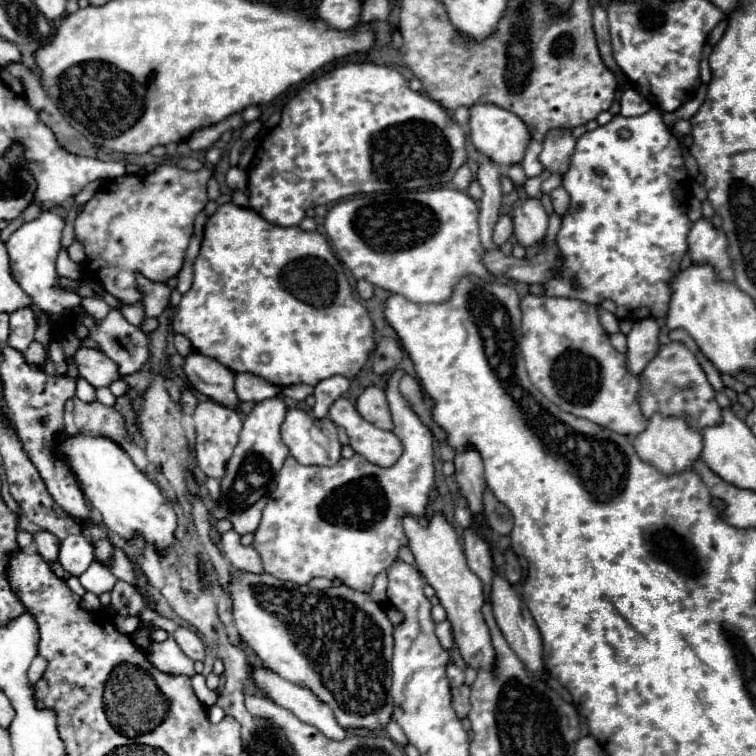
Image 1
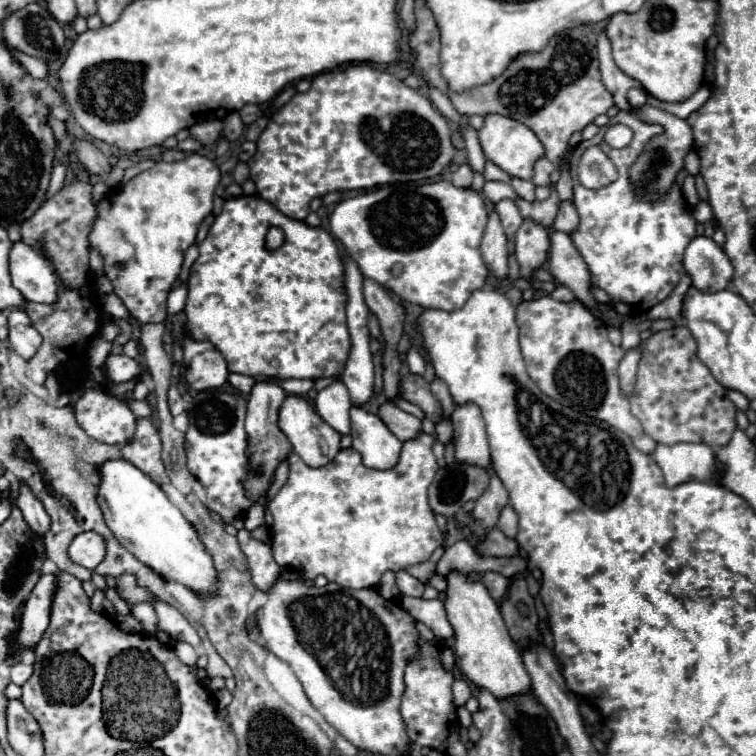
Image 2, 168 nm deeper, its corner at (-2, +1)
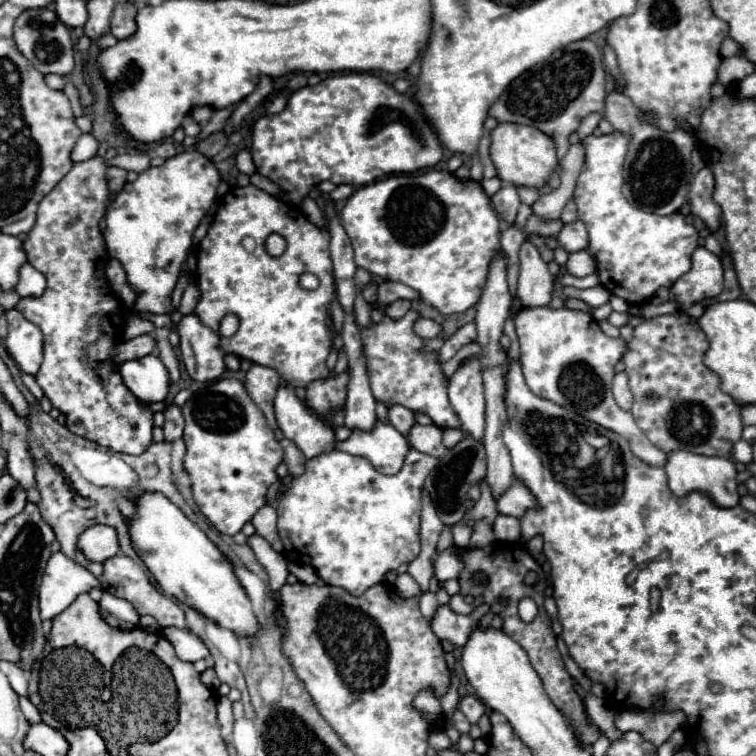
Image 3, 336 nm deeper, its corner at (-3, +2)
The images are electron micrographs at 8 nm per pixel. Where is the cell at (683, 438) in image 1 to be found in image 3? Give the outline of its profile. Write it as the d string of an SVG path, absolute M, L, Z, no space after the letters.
M674 450L674 452L668 452L664 470L668 476L668 486L676 496L684 496L692 490L702 490L702 492L708 492L716 504L726 508L736 506L740 500L736 490L736 466L726 456L702 456L686 450Z

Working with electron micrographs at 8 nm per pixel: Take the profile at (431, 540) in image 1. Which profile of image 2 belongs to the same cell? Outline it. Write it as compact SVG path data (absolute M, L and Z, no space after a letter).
M449 573L447 583L449 583L449 589L445 599L445 609L449 615L449 623L455 629L453 651L463 675L479 689L487 689L489 693L499 697L499 701L503 701L503 697L529 693L531 677L523 665L521 651L509 637L503 617L497 609L497 603L489 597L489 591L485 589L485 585L481 581L471 583L461 573Z

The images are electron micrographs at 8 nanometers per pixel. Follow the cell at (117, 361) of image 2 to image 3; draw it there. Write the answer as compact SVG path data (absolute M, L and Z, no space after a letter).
M154 354L120 364L120 376L128 390L144 402L162 402L168 394L168 370Z

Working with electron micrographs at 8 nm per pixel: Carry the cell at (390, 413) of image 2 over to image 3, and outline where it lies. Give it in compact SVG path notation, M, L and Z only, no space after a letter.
M414 424L408 432L408 444L424 454L436 456L440 458L444 454L444 446L442 446L442 430L434 424L430 426L422 426L422 424Z

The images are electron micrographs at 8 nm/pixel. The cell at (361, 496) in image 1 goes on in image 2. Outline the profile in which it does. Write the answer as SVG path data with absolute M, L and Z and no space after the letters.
M421 433L415 441L405 441L399 463L381 473L371 473L371 469L361 463L361 455L355 449L341 449L329 465L317 469L303 463L297 453L291 453L289 479L271 503L267 503L267 509L273 515L271 547L275 551L277 565L295 569L303 579L325 575L341 587L363 589L375 587L385 571L399 571L427 561L443 543L435 515L427 503L427 487L439 469L431 447L433 437L425 433Z

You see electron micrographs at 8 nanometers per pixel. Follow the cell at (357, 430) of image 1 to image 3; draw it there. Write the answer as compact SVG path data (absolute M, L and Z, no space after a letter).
M376 420L368 432L354 428L352 436L336 448L354 456L364 456L380 474L396 474L410 450L406 438L392 424L382 420Z

